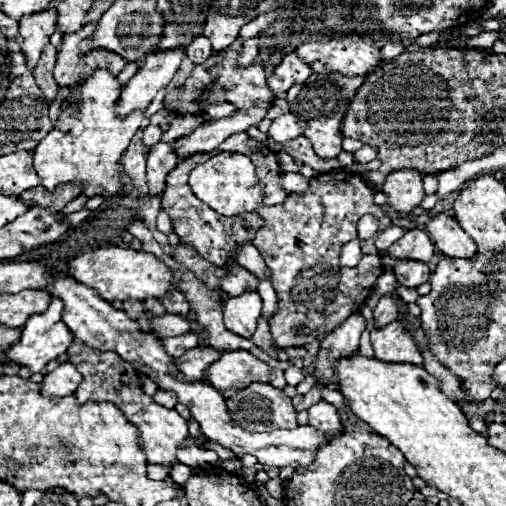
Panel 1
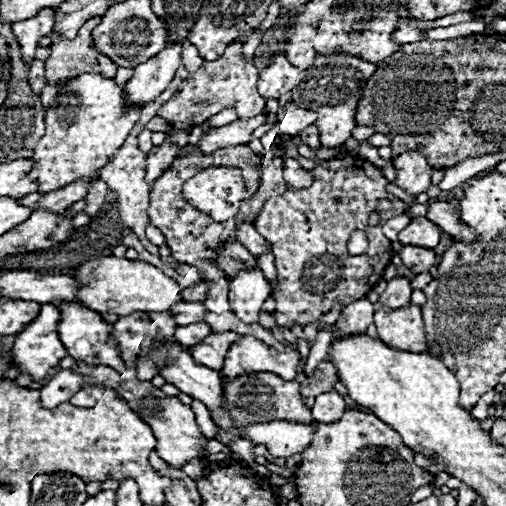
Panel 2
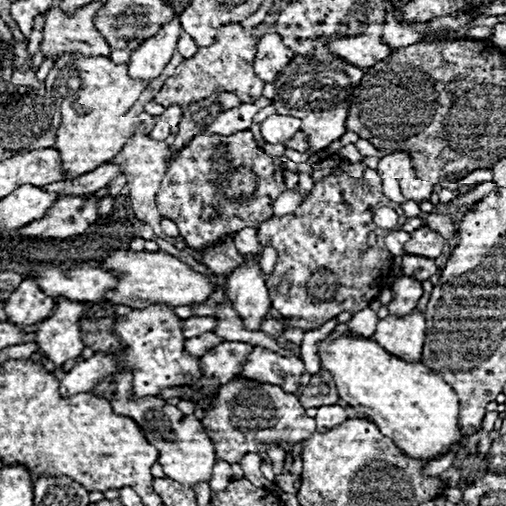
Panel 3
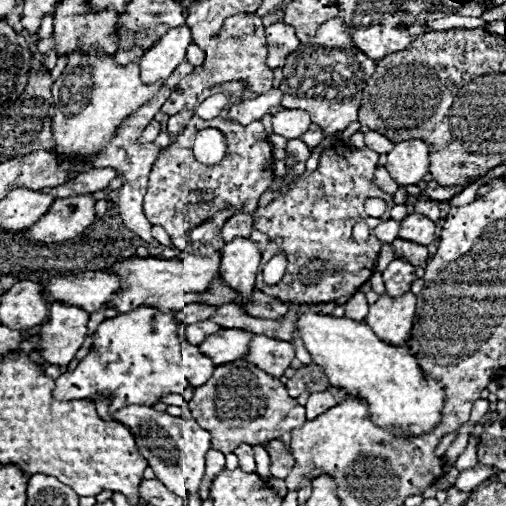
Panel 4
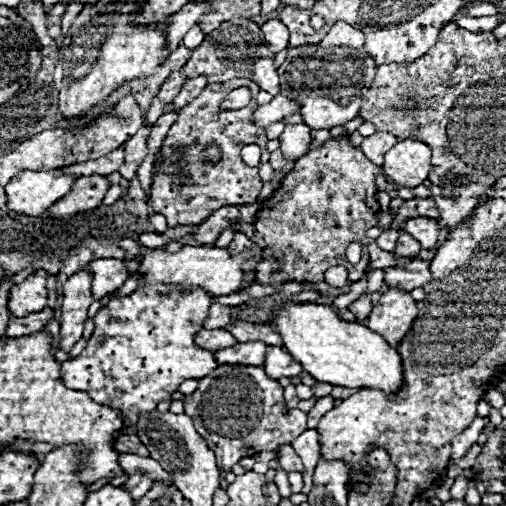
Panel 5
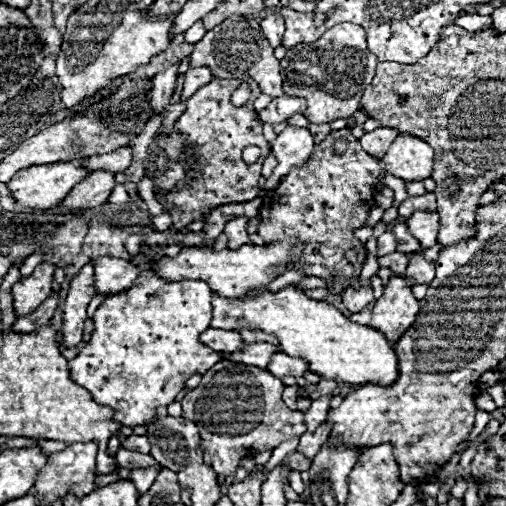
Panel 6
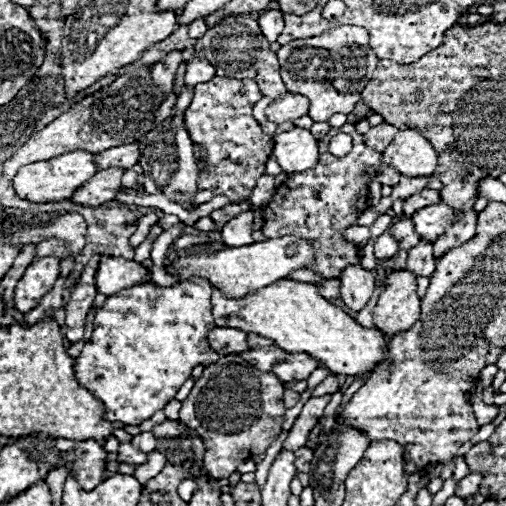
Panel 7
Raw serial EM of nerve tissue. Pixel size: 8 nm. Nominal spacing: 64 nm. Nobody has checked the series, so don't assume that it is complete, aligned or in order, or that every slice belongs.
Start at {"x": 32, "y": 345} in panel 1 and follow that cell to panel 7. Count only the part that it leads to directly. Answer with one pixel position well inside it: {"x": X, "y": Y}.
{"x": 81, "y": 302}

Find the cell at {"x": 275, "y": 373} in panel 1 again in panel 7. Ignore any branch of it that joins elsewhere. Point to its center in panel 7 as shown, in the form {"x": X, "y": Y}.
{"x": 300, "y": 367}

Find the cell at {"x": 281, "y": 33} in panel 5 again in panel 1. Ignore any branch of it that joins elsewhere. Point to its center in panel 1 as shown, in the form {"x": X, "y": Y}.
{"x": 291, "y": 72}

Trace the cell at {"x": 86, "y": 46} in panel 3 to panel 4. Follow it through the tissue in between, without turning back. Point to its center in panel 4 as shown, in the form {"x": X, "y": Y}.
{"x": 76, "y": 31}

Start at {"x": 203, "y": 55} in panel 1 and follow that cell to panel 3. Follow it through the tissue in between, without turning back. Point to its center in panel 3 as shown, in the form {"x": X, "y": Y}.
{"x": 187, "y": 46}

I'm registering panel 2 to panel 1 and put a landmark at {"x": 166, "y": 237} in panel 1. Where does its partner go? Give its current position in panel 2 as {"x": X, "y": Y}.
{"x": 159, "y": 247}

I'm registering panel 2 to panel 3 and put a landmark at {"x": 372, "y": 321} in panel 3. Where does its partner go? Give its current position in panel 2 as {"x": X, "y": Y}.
{"x": 370, "y": 309}

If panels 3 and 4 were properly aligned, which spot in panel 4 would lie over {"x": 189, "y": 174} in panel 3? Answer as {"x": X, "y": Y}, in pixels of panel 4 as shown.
{"x": 180, "y": 181}

